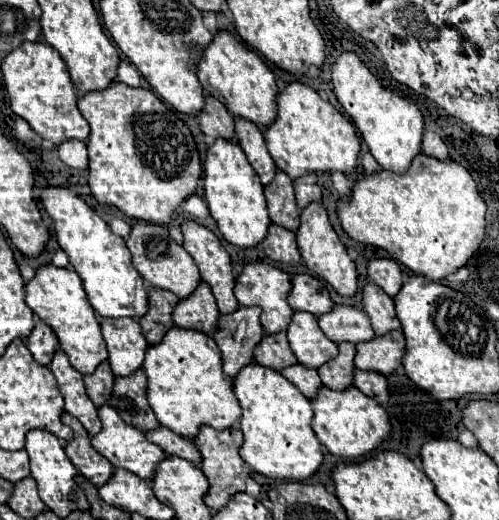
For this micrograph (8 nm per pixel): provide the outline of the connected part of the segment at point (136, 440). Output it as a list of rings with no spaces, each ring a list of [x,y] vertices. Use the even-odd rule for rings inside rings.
[[[103,405],[97,409],[99,413],[99,419],[101,419],[101,431],[97,435],[91,437],[91,445],[111,461],[113,467],[123,467],[135,475],[139,475],[141,479],[151,479],[153,477],[153,469],[155,465],[165,459],[167,455],[155,445],[155,443],[149,443],[145,433],[127,425],[109,405]]]

